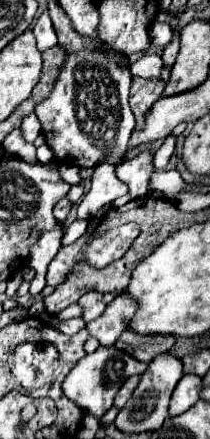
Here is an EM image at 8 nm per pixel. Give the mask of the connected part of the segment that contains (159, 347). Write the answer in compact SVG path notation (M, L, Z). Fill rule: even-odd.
M127 329L117 339L115 347L127 351L135 359L149 363L155 355L169 351L175 345L175 335L143 335L133 329Z

